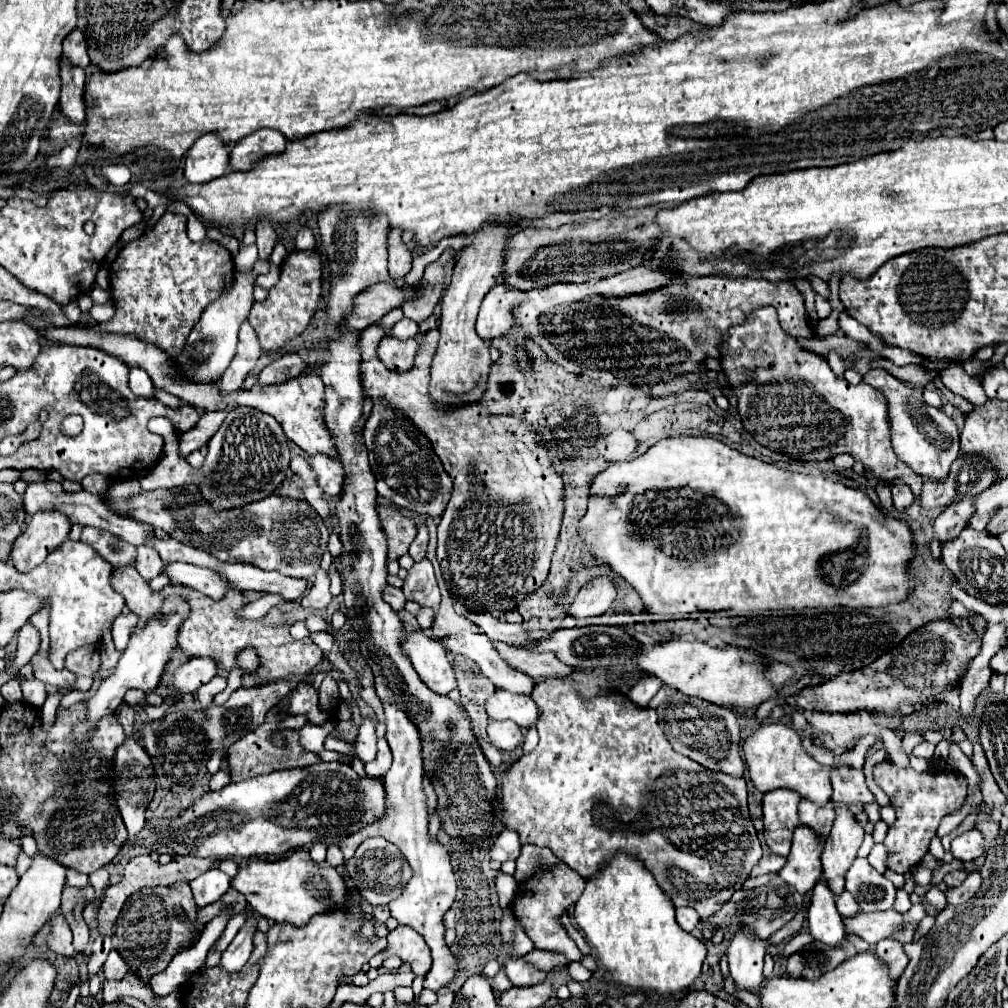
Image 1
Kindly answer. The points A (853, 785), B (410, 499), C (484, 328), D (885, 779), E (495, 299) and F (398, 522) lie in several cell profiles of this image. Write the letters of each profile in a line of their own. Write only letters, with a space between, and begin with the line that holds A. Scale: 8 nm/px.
A
B
C E
D
F

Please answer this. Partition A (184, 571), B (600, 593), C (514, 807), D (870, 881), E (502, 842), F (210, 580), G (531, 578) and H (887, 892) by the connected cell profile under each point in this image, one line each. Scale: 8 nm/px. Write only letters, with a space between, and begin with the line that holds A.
A F
B
C
D H
E
G

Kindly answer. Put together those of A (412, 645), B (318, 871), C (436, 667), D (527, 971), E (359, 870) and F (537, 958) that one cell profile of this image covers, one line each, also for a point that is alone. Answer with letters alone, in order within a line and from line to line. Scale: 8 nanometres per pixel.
A C
B
D
E
F

